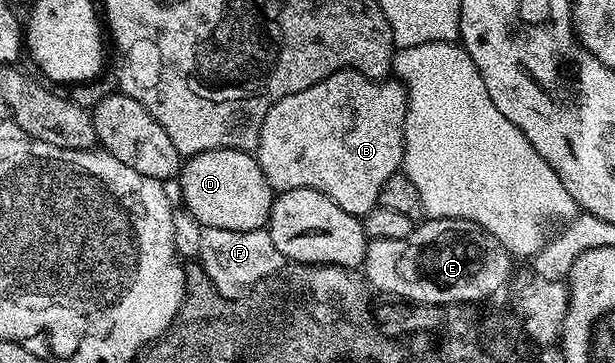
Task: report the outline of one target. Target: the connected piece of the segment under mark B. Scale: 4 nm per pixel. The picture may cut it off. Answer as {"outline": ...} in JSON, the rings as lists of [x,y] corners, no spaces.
{"outline":[[[343,69],[318,83],[314,83],[314,87],[306,87],[306,91],[286,95],[286,99],[278,99],[278,103],[271,105],[266,111],[266,119],[262,119],[262,127],[258,135],[254,156],[256,162],[262,167],[262,175],[266,175],[266,183],[270,183],[270,187],[276,193],[285,193],[295,189],[313,189],[322,195],[326,195],[338,207],[342,207],[342,211],[363,218],[365,213],[377,208],[380,192],[386,183],[386,179],[390,179],[394,174],[401,172],[404,164],[404,120],[406,119],[406,111],[407,91],[400,81],[396,79],[373,79],[362,75],[356,69]]]}

